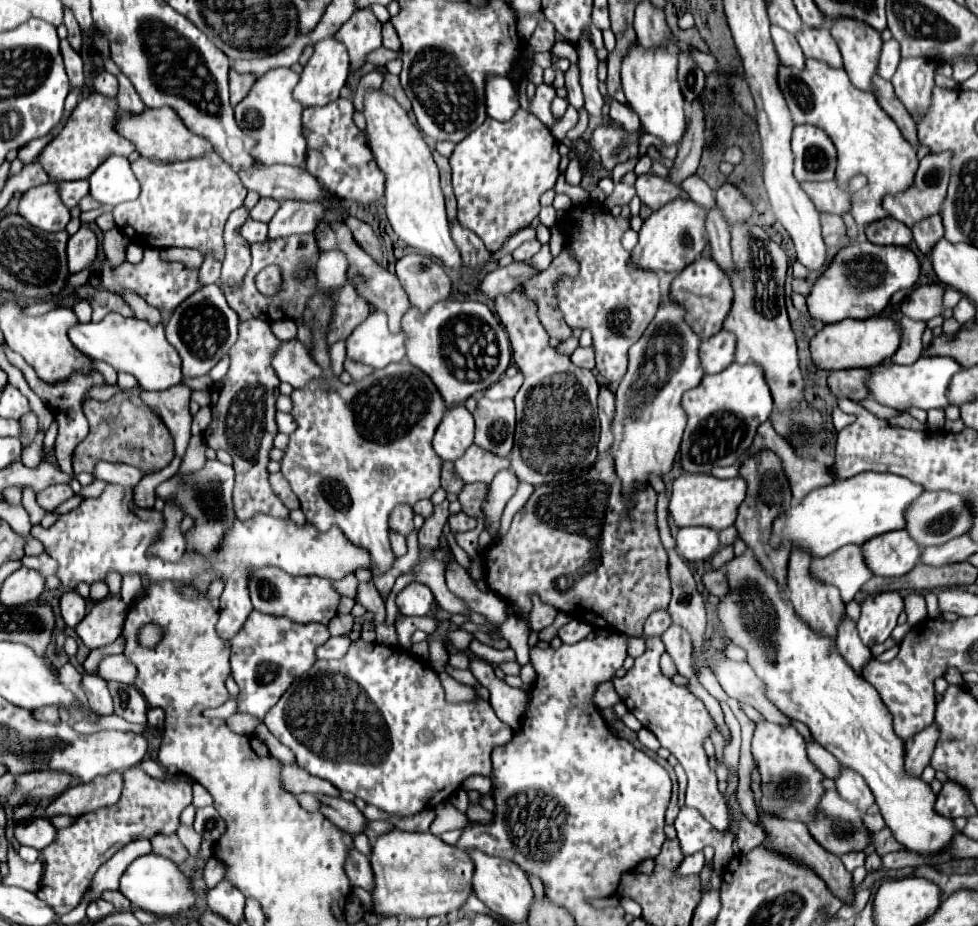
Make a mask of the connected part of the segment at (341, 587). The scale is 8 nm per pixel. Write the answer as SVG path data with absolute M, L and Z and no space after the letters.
M347 575L345 579L335 581L335 583L333 583L333 587L335 587L335 591L337 591L337 593L341 593L341 595L349 595L349 597L353 597L353 599L355 599L357 579L355 579L355 575Z

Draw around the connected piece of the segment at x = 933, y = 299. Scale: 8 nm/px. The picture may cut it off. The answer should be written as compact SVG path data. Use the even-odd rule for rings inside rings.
M925 285L911 291L911 295L901 303L903 315L919 321L929 321L943 313L943 295L941 285Z

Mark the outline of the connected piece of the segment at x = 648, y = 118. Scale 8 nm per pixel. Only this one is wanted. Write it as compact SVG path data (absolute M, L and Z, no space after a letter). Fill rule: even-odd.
M639 45L631 47L629 55L623 61L621 79L627 103L639 115L643 133L655 135L665 143L665 147L679 145L687 131L687 117L685 117L685 99L677 83L677 49L659 47L645 51Z

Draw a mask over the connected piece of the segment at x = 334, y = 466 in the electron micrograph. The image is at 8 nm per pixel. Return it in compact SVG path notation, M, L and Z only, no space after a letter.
M321 251L315 263L315 281L317 291L311 295L303 319L311 329L311 357L323 369L323 375L313 383L307 383L303 389L293 389L291 401L293 409L291 415L297 423L297 429L289 435L289 443L283 451L281 459L281 473L289 481L293 493L301 503L301 511L305 513L307 521L317 527L317 531L329 531L329 527L339 527L343 535L357 543L357 547L365 547L371 555L371 573L373 577L381 577L391 571L395 563L395 555L389 543L389 515L391 511L405 503L415 505L421 499L431 499L431 495L439 489L439 473L441 473L441 459L431 447L431 439L435 429L439 427L447 405L437 393L435 383L413 367L409 361L387 365L385 369L375 369L361 381L351 381L349 385L341 383L331 369L329 359L329 343L327 335L333 325L335 315L335 289L347 283L347 269L349 259L343 251Z

